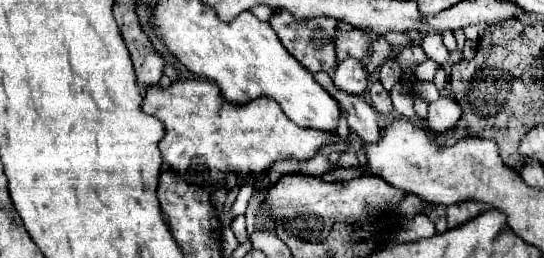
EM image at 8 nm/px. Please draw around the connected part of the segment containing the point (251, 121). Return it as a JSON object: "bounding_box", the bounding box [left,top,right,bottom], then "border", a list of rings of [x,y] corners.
{"bounding_box":[142,80,340,186],"border":[[[180,80],[180,82],[172,82],[172,86],[166,90],[162,90],[160,86],[150,86],[146,90],[142,110],[150,116],[160,118],[162,124],[166,126],[166,136],[160,142],[162,160],[180,176],[184,176],[190,184],[198,184],[198,186],[202,186],[204,182],[208,184],[218,182],[230,172],[242,178],[260,176],[262,172],[268,172],[274,162],[280,162],[280,160],[304,162],[314,158],[324,146],[340,142],[336,134],[296,126],[292,120],[284,116],[284,112],[272,98],[264,96],[264,98],[256,98],[254,102],[232,104],[222,98],[220,88],[210,80]]]}

